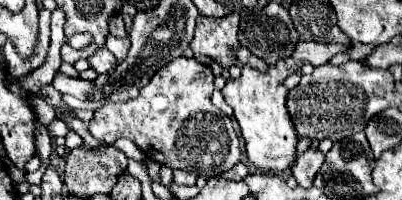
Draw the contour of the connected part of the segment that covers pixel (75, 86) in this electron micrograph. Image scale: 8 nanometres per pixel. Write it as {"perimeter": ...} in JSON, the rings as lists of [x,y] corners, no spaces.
{"perimeter":[[[57,71],[57,73],[55,73],[55,79],[53,79],[53,87],[59,89],[61,93],[67,93],[67,95],[73,95],[73,97],[85,101],[85,97],[87,97],[85,93],[91,91],[91,81],[67,77],[67,75],[63,75],[61,71]]]}

